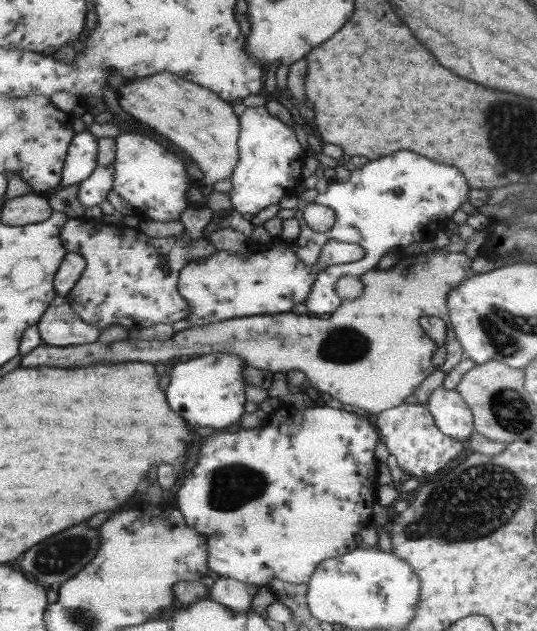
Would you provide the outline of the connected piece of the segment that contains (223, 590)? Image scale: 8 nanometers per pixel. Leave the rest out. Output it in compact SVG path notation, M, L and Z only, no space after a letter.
M218 576L213 586L207 587L211 600L230 608L233 612L247 612L253 610L251 601L256 595L259 587L241 583L239 580Z

